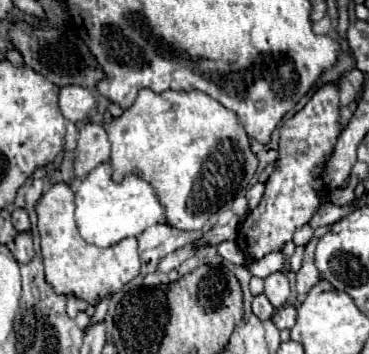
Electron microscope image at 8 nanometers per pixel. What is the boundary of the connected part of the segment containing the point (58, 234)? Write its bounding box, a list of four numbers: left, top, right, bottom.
[35,182,139,304]

